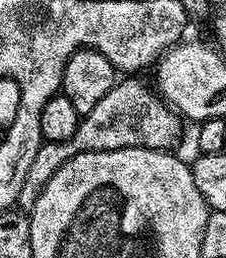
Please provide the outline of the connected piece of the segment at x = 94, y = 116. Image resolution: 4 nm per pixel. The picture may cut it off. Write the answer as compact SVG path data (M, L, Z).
M124 79L119 80L96 103L96 107L81 118L81 124L91 128L104 150L140 147L170 151L177 145L184 128L183 118L179 117L149 84L147 85L142 81L134 81L129 85Z

